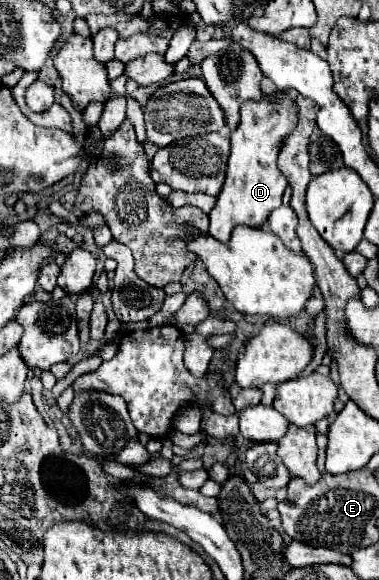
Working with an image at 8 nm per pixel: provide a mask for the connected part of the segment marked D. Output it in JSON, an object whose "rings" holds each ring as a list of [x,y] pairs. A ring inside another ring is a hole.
{"rings":[[[276,93],[262,95],[260,101],[248,101],[240,107],[240,123],[230,137],[230,157],[226,169],[226,181],[218,195],[214,209],[208,213],[208,233],[220,241],[228,241],[234,225],[260,227],[268,215],[282,205],[282,193],[288,187],[288,179],[278,167],[280,143],[296,127],[296,101],[290,97],[276,97]]]}

